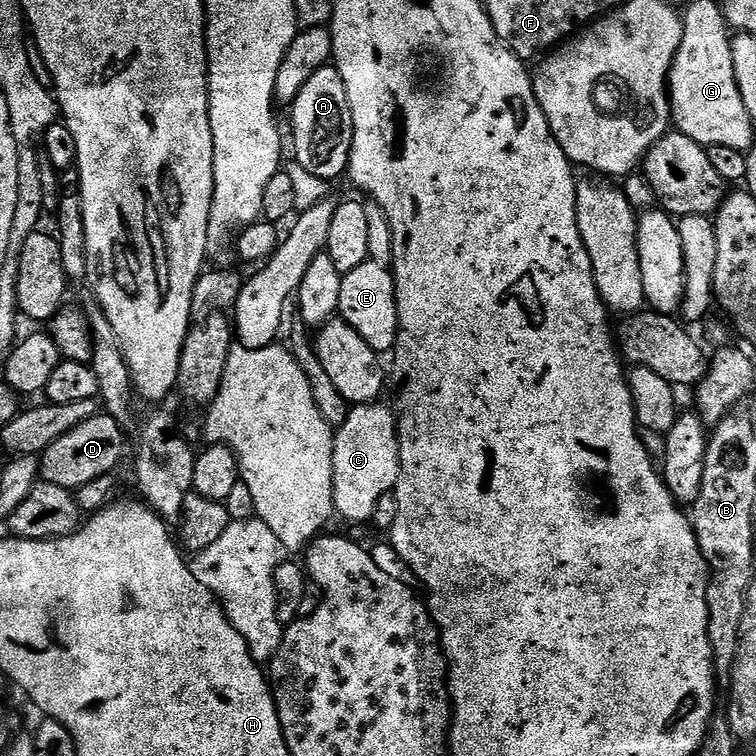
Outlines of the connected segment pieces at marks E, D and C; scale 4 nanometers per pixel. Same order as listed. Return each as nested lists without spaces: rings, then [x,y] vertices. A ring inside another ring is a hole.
[[[373,260],[362,262],[355,270],[342,275],[342,292],[338,294],[339,319],[345,320],[377,354],[391,353],[398,338],[398,314],[396,313],[396,283],[391,267]]]
[[[98,414],[62,434],[58,442],[54,442],[39,457],[40,480],[54,482],[54,486],[62,486],[75,490],[86,486],[86,482],[94,482],[103,476],[113,475],[124,456],[124,432],[120,421],[107,414]]]
[[[384,402],[349,407],[348,416],[332,438],[332,507],[337,517],[352,524],[367,525],[378,498],[389,495],[400,479],[402,438],[398,436],[396,413],[388,408]]]

